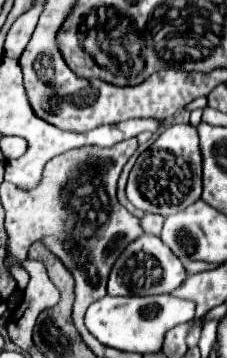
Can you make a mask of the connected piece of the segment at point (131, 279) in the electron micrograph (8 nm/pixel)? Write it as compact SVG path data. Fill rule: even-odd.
M142 235L134 243L130 243L124 253L118 257L116 265L112 267L110 281L108 281L108 295L160 295L172 293L186 281L186 269L182 261L172 255L160 237Z

